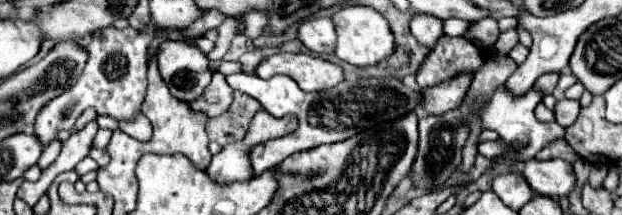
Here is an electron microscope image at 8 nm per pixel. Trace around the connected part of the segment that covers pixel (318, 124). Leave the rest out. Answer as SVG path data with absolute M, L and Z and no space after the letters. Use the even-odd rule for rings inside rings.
M240 72L240 74L228 76L226 80L234 90L256 98L262 104L262 108L266 108L270 114L274 114L274 116L296 114L300 120L300 126L290 136L284 136L278 140L268 140L250 150L248 158L250 158L254 176L280 164L292 152L302 152L302 150L308 150L308 148L314 148L320 144L330 144L330 142L352 138L354 126L370 128L378 122L400 118L400 116L408 114L410 110L414 110L414 106L420 100L420 90L408 90L400 80L392 80L392 78L386 78L386 82L382 86L376 78L368 78L368 80L362 78L358 82L346 80L344 84L340 84L340 88L332 88L326 92L312 92L312 94L302 92L300 86L290 76L274 76L270 80L262 80L256 74Z

